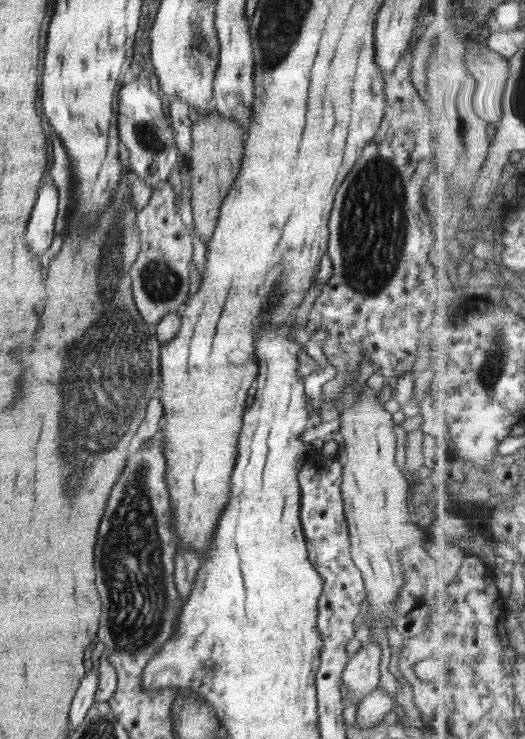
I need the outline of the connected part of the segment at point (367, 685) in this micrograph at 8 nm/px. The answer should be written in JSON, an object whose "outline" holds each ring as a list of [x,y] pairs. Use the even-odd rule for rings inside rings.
{"outline":[[[372,642],[363,643],[362,648],[353,657],[349,657],[341,674],[349,696],[362,700],[378,688],[380,658],[381,649],[378,643]]]}

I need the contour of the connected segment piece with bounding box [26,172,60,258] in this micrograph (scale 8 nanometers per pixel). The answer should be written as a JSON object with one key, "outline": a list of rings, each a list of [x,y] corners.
{"outline":[[[46,172],[41,178],[37,202],[32,210],[26,231],[29,249],[37,257],[41,258],[53,242],[52,239],[56,234],[54,222],[56,222],[59,202],[58,189],[54,186],[52,175]]]}

